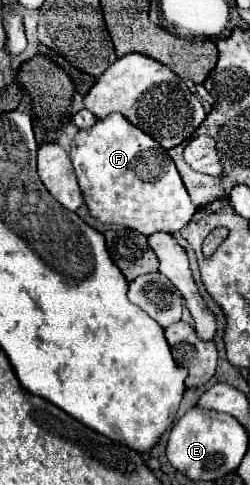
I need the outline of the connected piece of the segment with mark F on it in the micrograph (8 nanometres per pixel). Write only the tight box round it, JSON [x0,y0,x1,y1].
[69,113,195,235]

